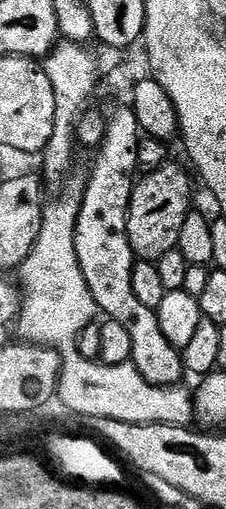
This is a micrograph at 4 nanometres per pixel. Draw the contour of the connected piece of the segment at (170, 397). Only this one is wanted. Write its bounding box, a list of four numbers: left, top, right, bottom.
[17,42,197,426]

